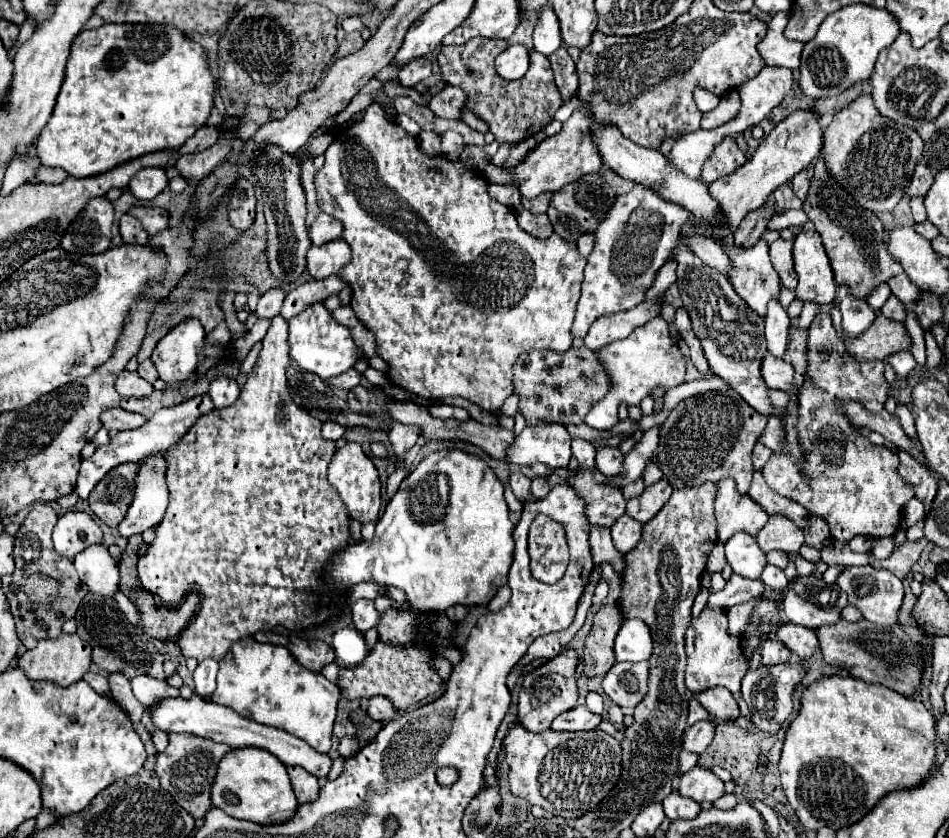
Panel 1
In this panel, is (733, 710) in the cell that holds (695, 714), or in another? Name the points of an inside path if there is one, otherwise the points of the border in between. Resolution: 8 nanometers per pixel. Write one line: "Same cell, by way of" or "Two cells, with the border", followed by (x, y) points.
Two cells, with the border (693, 696), (705, 707), (713, 720)

